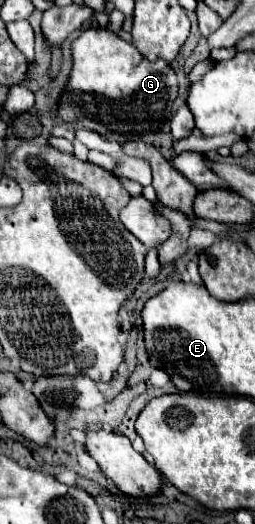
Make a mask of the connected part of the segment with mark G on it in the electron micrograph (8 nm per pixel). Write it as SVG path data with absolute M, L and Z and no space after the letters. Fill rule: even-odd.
M88 28L72 44L74 68L60 100L60 116L72 126L88 128L108 140L142 140L162 130L178 98L178 78L166 60L150 62L108 28Z

